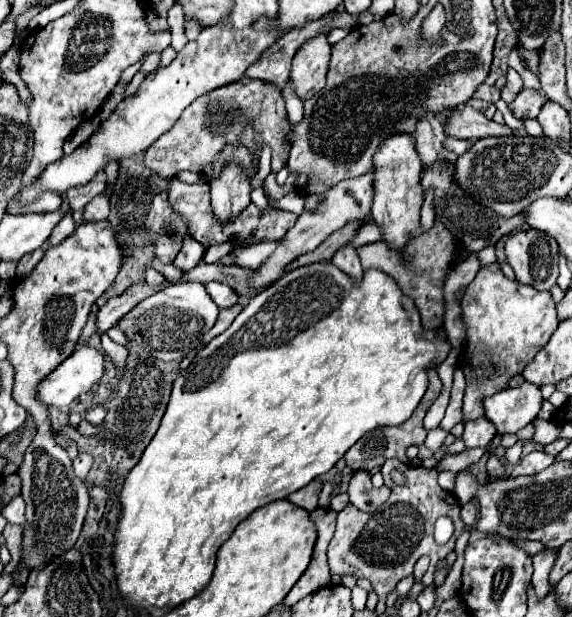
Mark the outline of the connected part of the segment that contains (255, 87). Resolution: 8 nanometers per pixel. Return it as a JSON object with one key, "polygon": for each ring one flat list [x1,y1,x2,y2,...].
{"polygon":[[240,79,198,97,182,111,172,129,146,149,144,163,148,169,166,179,174,177,178,171,200,173,202,165,216,161,224,143,238,143,238,137,248,123,254,125,256,143,272,147,272,173,280,171,288,159,286,133,290,129,290,121,286,117,282,93,278,93,272,83,264,83,260,79]]}

